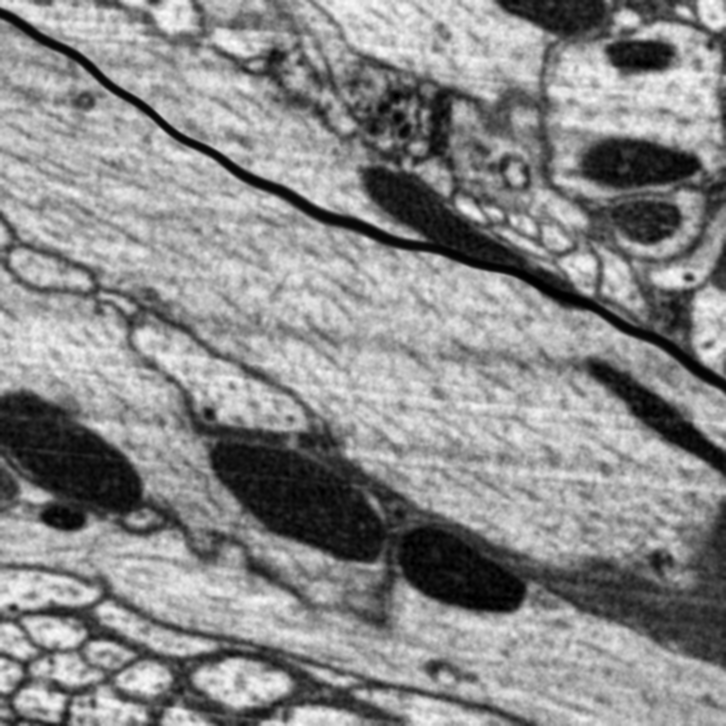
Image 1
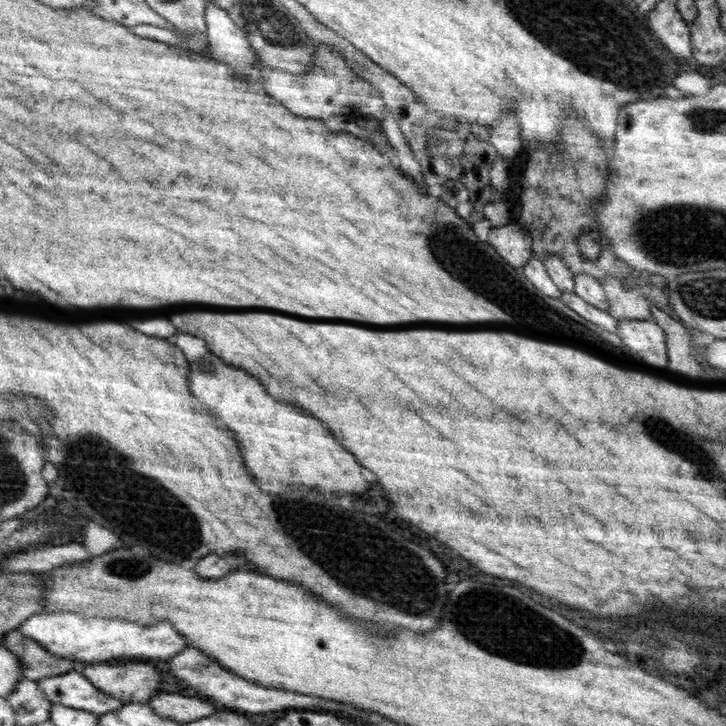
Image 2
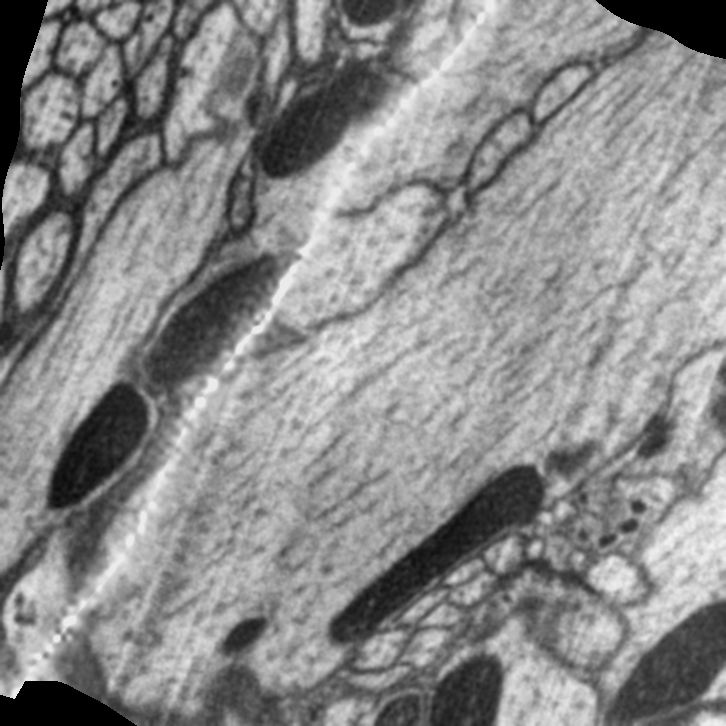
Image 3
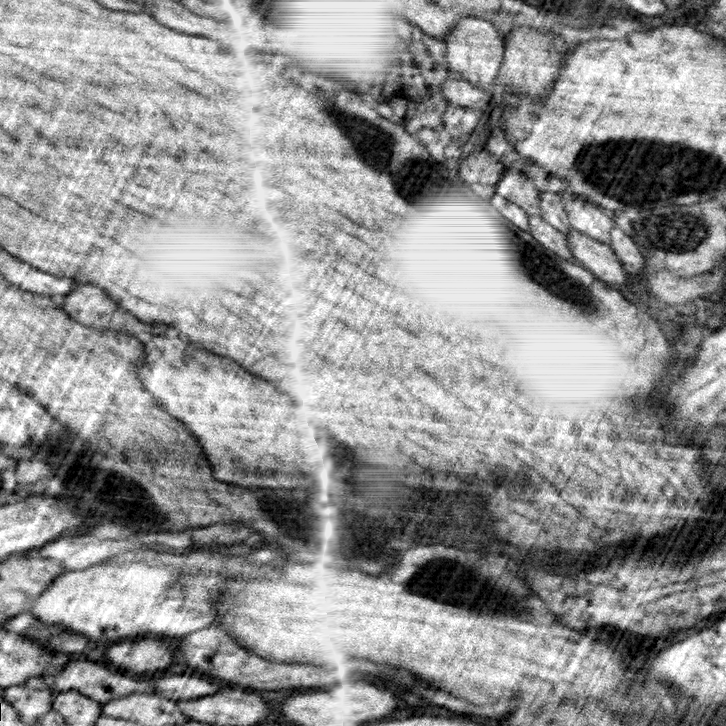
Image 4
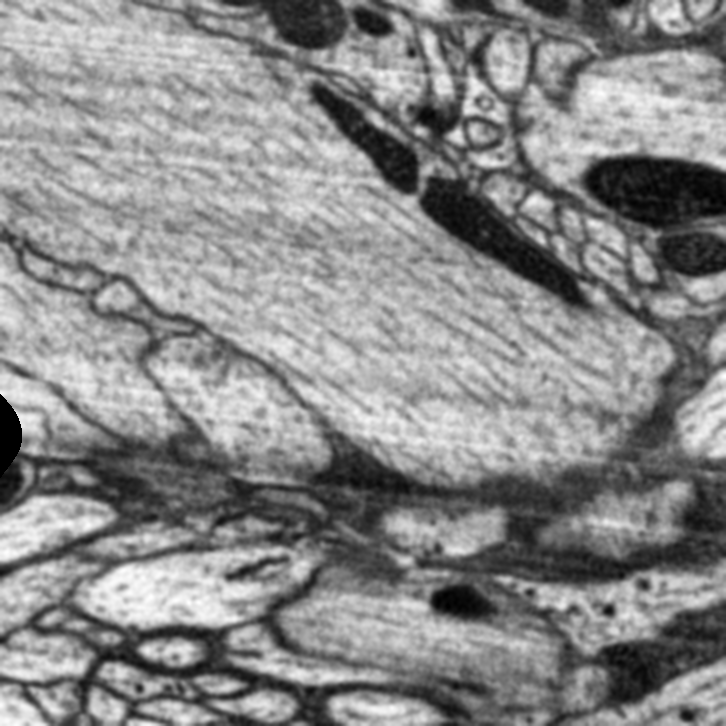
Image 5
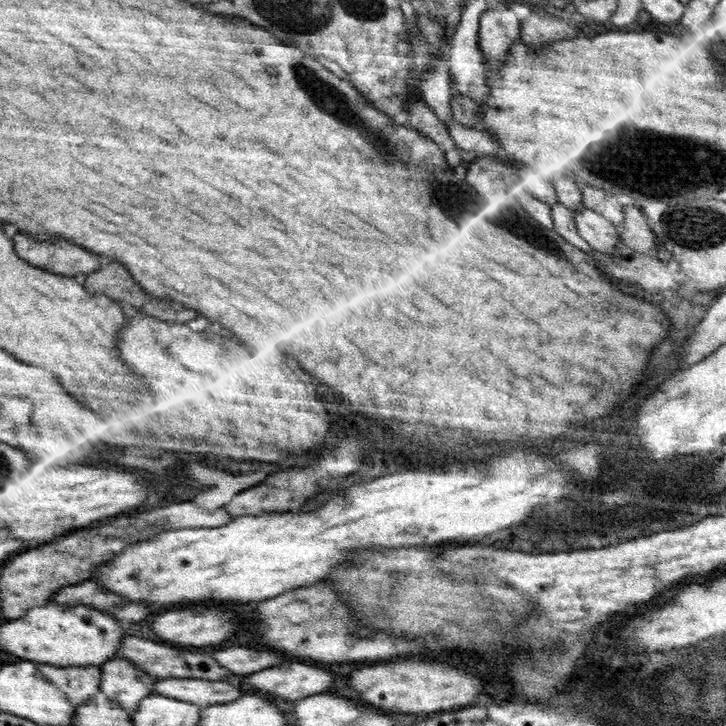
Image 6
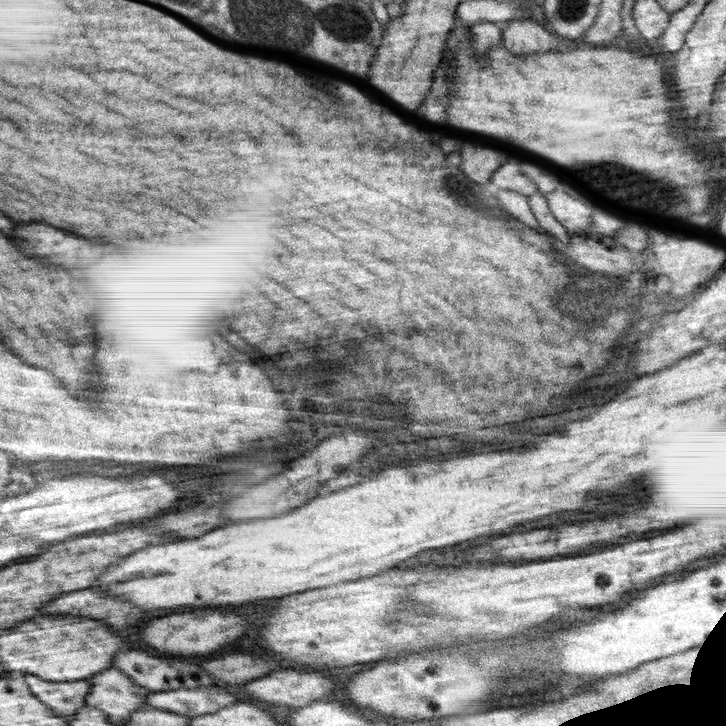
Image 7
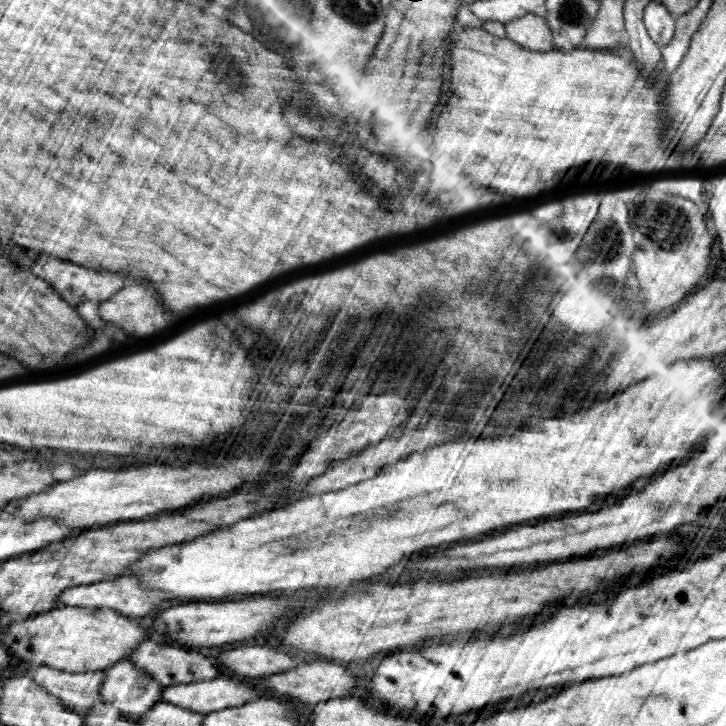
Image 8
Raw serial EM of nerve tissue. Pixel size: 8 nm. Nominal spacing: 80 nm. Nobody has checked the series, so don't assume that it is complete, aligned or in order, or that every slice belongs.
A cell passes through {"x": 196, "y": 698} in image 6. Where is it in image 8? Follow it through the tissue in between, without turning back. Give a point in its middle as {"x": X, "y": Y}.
{"x": 223, "y": 693}

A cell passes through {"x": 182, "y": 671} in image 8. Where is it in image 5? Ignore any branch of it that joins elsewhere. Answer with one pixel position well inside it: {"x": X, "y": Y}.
{"x": 133, "y": 683}

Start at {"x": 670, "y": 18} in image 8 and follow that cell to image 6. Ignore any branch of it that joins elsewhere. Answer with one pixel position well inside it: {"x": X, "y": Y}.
{"x": 658, "y": 0}

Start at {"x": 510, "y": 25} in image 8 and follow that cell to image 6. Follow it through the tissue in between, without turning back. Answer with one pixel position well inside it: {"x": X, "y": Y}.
{"x": 537, "y": 32}

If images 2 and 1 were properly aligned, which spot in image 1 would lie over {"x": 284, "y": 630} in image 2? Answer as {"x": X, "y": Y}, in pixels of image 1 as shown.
{"x": 221, "y": 574}

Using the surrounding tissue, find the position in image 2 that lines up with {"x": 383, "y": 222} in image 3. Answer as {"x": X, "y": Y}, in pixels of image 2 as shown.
{"x": 230, "y": 413}

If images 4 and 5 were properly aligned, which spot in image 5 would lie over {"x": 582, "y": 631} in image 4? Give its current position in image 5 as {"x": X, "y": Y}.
{"x": 602, "y": 651}

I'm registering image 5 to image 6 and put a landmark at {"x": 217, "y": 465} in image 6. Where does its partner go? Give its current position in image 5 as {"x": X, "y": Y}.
{"x": 212, "y": 487}

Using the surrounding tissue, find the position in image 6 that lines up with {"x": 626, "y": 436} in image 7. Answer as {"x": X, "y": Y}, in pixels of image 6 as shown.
{"x": 648, "y": 432}

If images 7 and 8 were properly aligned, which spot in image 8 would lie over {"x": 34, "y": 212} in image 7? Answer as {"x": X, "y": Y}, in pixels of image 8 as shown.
{"x": 42, "y": 248}

